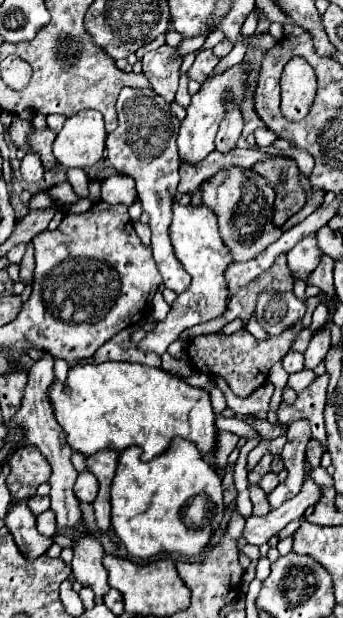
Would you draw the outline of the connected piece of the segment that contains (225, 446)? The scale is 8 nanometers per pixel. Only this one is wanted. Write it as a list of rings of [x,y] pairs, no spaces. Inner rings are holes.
[[[219,432],[217,434],[217,450],[215,450],[215,456],[213,456],[213,462],[217,466],[227,466],[227,456],[237,446],[237,440],[239,438],[231,432]]]

